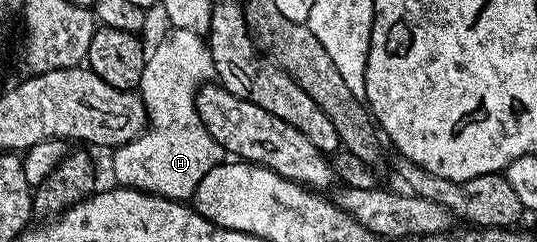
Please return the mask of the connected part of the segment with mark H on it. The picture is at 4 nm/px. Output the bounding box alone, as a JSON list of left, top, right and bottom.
[113,27,226,202]

